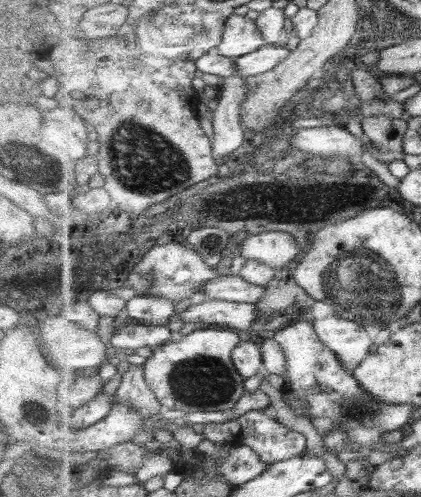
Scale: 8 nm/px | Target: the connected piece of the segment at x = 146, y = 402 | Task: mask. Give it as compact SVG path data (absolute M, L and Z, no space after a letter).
M144 365L129 366L114 396L118 403L131 405L147 418L164 410L155 391L147 384Z

